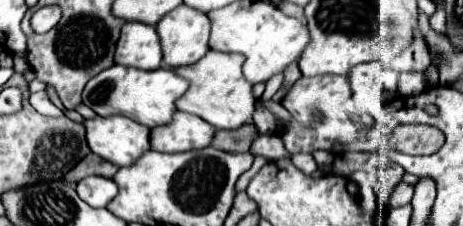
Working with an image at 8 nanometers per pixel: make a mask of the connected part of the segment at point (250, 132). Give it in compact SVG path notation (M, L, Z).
M248 123L234 131L216 131L212 147L218 147L220 151L228 151L228 153L244 153L250 151L250 145L256 137L258 137L256 125Z

